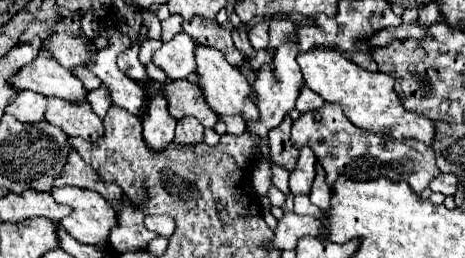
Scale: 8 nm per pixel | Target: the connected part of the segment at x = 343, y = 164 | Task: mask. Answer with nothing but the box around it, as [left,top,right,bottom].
[291,102,435,194]

